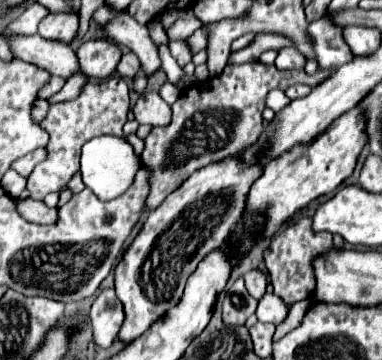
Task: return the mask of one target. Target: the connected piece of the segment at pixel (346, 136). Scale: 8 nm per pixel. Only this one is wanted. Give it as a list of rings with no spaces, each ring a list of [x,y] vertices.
[[[360,108],[344,112],[316,140],[310,144],[298,144],[278,156],[278,160],[270,160],[270,164],[264,166],[264,174],[250,188],[246,214],[264,214],[268,218],[264,236],[272,236],[294,212],[304,208],[310,200],[334,192],[346,178],[352,176],[366,140],[364,112]]]

